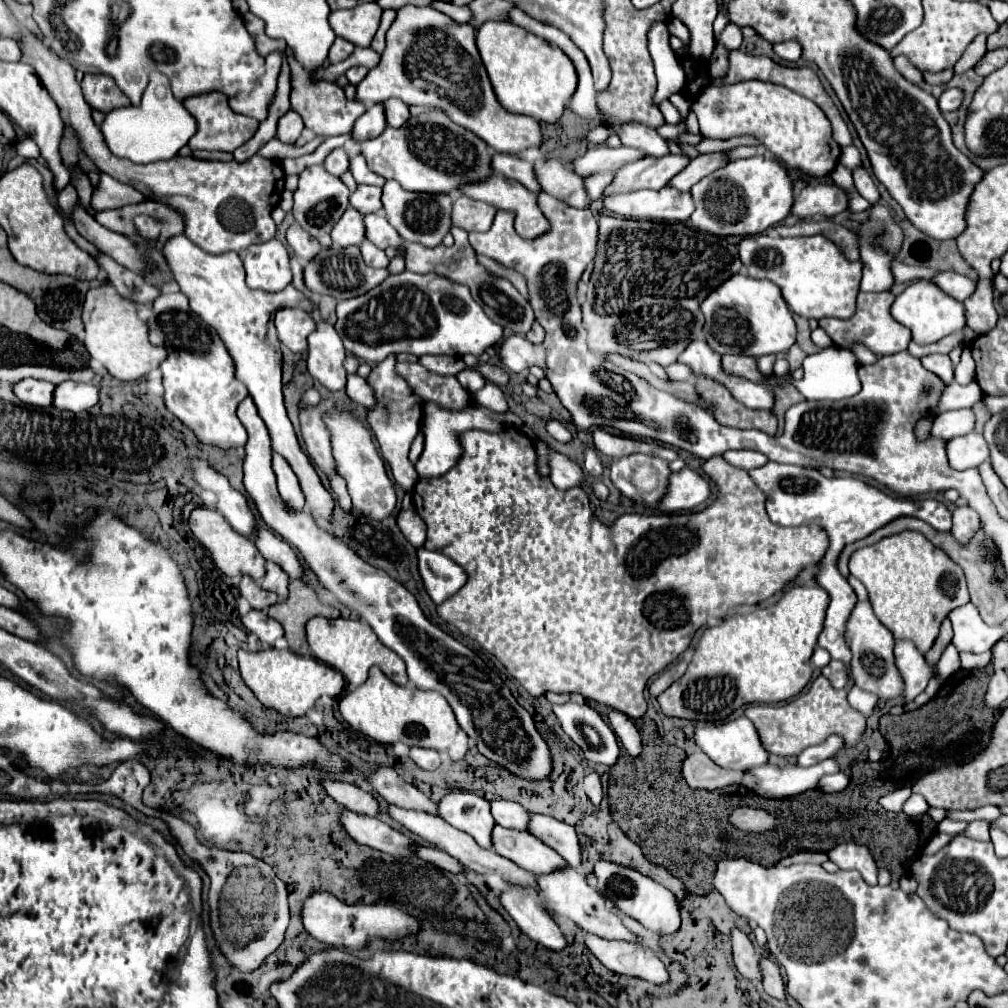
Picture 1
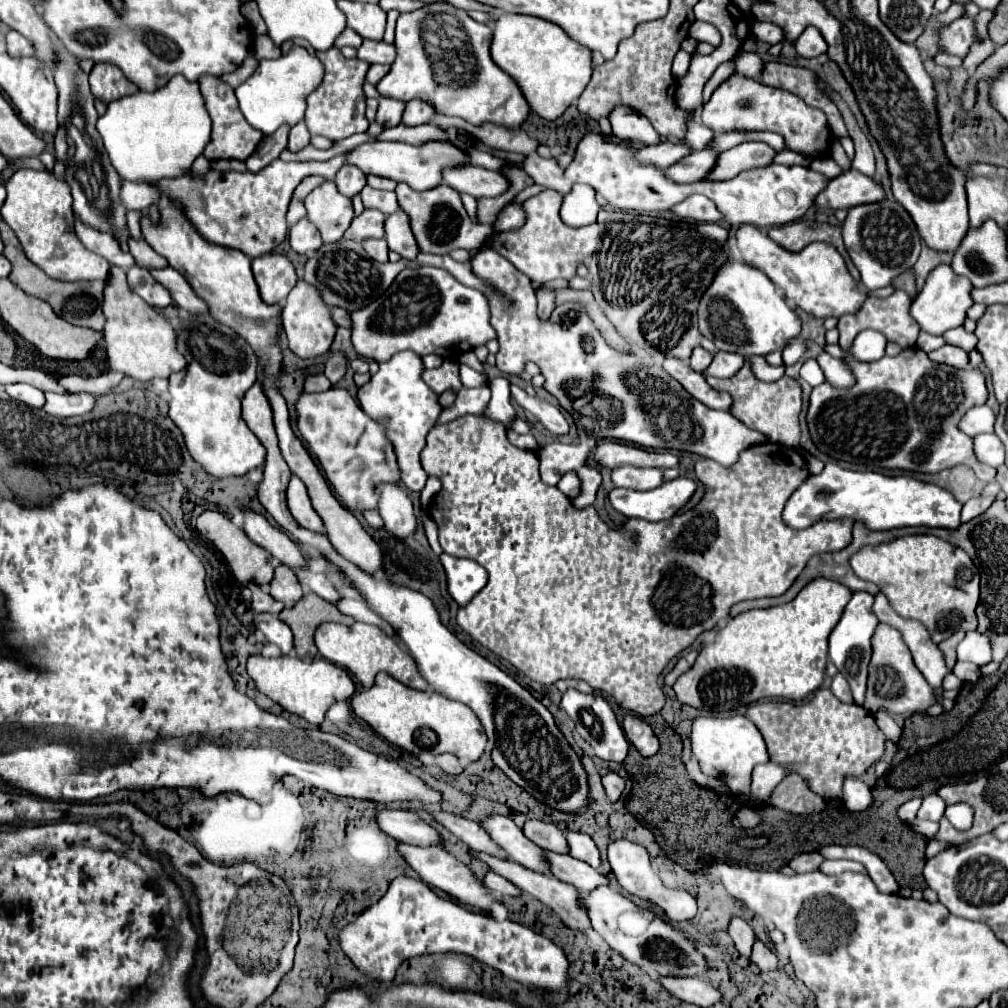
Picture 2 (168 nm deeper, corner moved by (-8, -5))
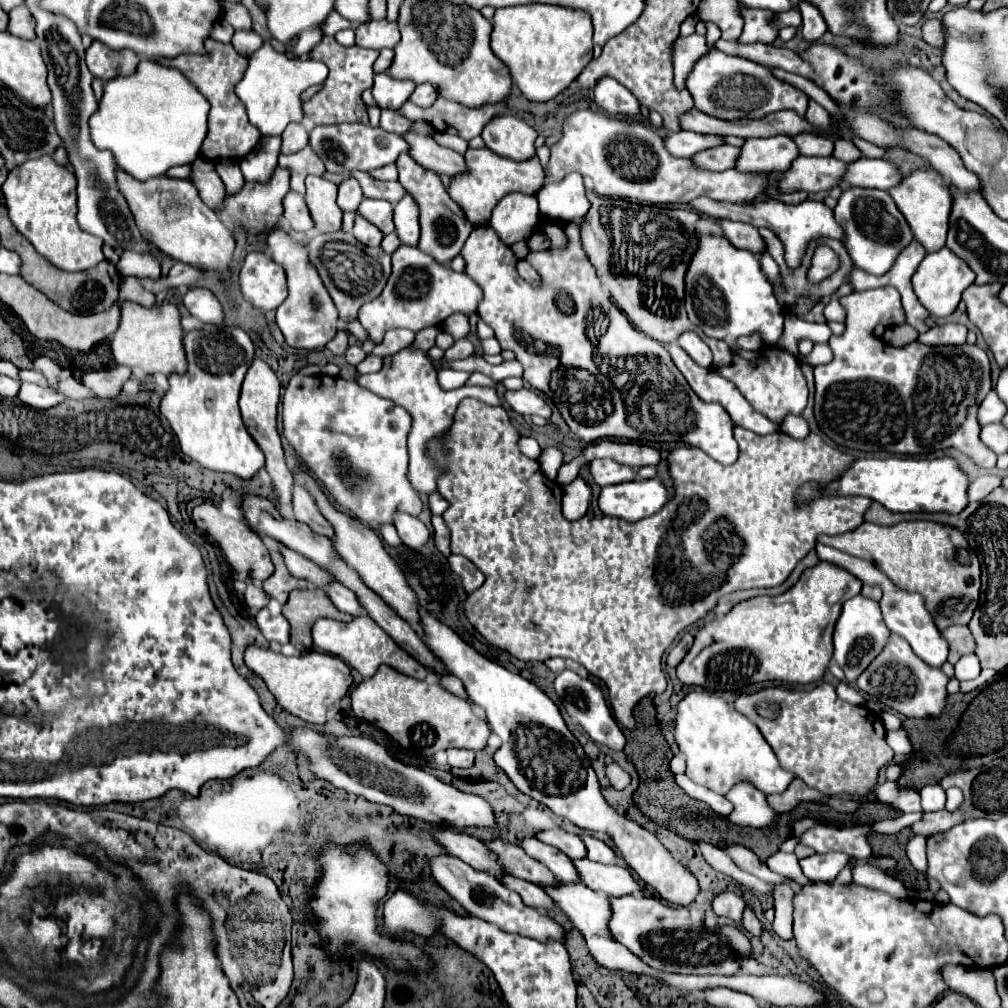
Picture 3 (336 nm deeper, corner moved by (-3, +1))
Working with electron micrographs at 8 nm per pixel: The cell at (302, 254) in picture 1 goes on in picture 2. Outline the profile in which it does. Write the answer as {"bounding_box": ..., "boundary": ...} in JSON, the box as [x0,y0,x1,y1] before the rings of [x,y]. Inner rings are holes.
{"bounding_box":[288,218,322,256],"boundary":[[[300,218],[290,228],[288,238],[290,238],[292,250],[296,250],[298,254],[306,254],[306,256],[312,256],[322,246],[322,238],[318,234],[318,228],[308,218]]]}

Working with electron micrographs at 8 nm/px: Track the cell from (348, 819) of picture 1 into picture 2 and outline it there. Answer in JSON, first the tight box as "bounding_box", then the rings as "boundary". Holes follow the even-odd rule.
{"bounding_box":[398,844,500,916],"boundary":[[[400,844],[398,848],[400,848],[400,852],[404,854],[406,862],[420,874],[420,878],[422,878],[428,886],[440,888],[440,890],[444,890],[446,894],[450,894],[452,898],[456,898],[458,902],[468,904],[468,906],[474,906],[474,908],[478,908],[480,912],[484,912],[486,916],[492,916],[492,904],[500,902],[498,896],[496,896],[494,892],[490,892],[490,890],[484,886],[484,882],[478,880],[478,878],[474,876],[474,872],[472,872],[466,864],[462,864],[460,860],[456,860],[450,852],[446,852],[446,850],[440,848],[440,846],[428,846],[428,848],[424,848],[424,846]]]}

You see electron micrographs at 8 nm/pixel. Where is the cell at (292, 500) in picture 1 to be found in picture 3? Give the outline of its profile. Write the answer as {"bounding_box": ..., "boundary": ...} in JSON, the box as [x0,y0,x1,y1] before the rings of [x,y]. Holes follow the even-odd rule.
{"bounding_box":[293,484,333,538],"boundary":[[[301,484],[293,486],[293,510],[295,510],[295,518],[299,522],[309,524],[313,528],[313,532],[321,532],[323,536],[333,538],[331,524],[321,516],[315,500],[311,498],[311,494]]]}

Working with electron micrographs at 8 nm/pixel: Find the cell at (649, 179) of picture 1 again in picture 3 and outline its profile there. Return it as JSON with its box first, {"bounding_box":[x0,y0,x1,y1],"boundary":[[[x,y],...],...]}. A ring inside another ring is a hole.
{"bounding_box":[691,146,737,170],"boundary":[[[715,146],[691,156],[693,164],[701,170],[727,170],[733,168],[733,160],[737,160],[735,146]]]}

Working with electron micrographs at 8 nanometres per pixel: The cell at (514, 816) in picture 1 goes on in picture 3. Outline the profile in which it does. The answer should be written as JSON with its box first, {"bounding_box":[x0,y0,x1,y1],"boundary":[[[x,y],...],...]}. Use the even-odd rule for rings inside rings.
{"bounding_box":[535,828,585,858],"boundary":[[[549,828],[549,830],[541,830],[535,834],[537,840],[559,848],[563,854],[567,854],[569,858],[585,858],[585,844],[581,844],[581,838],[575,834],[569,834],[561,828]]]}

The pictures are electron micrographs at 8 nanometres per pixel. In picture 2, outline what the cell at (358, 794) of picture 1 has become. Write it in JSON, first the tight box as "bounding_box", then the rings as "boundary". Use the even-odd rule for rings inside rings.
{"bounding_box":[378,810,442,846],"boundary":[[[382,810],[378,814],[378,826],[406,844],[416,846],[442,846],[442,836],[436,828],[426,824],[418,814],[406,810]]]}

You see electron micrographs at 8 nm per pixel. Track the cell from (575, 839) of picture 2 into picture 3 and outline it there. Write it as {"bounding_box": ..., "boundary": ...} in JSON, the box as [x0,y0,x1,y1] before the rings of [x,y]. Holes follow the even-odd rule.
{"bounding_box":[581,834,615,864],"boundary":[[[583,834],[581,840],[585,842],[585,848],[587,848],[587,858],[593,860],[593,862],[601,862],[601,864],[613,864],[615,862],[615,852],[601,840],[593,838],[591,834]]]}

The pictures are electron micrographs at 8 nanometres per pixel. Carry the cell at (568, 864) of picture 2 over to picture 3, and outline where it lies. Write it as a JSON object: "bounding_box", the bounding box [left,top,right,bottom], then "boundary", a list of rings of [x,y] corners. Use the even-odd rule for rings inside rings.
{"bounding_box":[571,858,641,896],"boundary":[[[589,858],[571,860],[581,882],[593,888],[595,892],[601,892],[605,896],[623,896],[623,894],[635,894],[641,896],[641,888],[637,880],[631,876],[631,872],[625,866],[617,864],[599,864],[591,862]]]}

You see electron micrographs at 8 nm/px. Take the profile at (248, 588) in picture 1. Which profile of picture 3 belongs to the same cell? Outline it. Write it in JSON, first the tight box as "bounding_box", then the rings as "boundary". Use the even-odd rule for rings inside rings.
{"bounding_box":[245,580,269,608],"boundary":[[[247,580],[245,602],[247,602],[249,608],[265,608],[269,604],[269,596],[263,592],[263,588],[259,588],[251,580]]]}

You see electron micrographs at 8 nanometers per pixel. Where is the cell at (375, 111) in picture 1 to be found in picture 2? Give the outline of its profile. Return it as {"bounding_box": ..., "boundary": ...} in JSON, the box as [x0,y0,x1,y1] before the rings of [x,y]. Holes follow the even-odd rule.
{"bounding_box":[376,98,404,126],"boundary":[[[380,98],[378,100],[378,116],[376,116],[376,122],[380,124],[386,124],[386,126],[398,126],[400,124],[400,118],[402,118],[402,112],[404,112],[404,102],[398,102],[394,98]]]}

